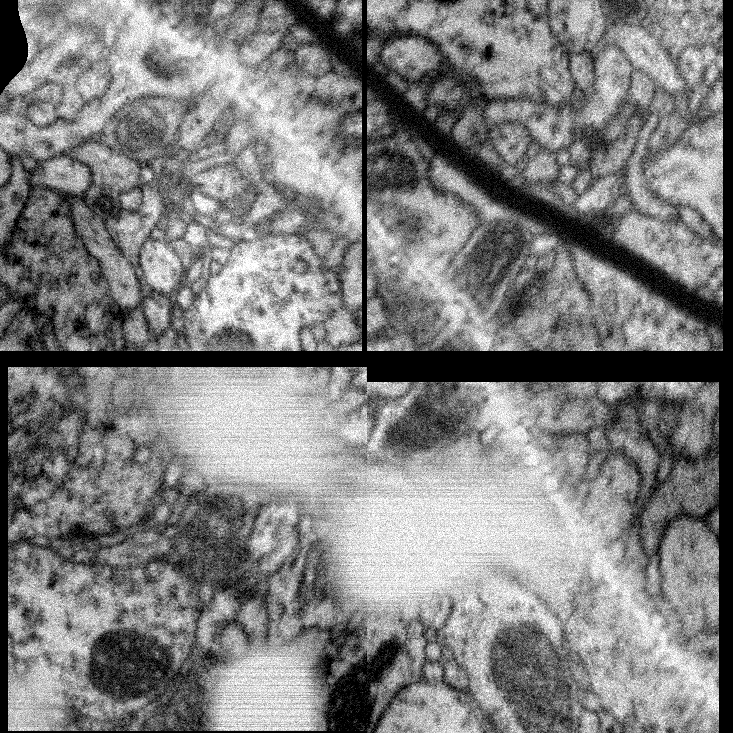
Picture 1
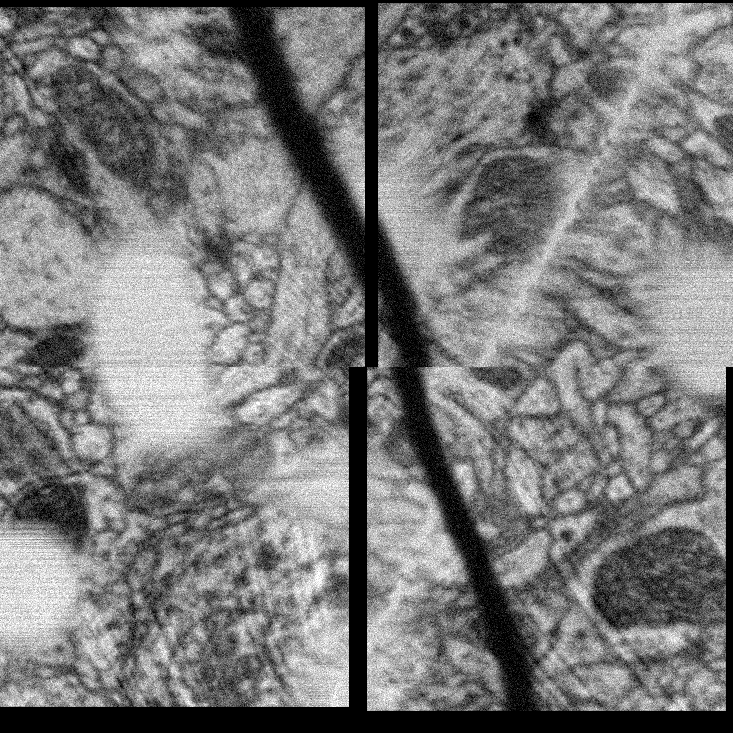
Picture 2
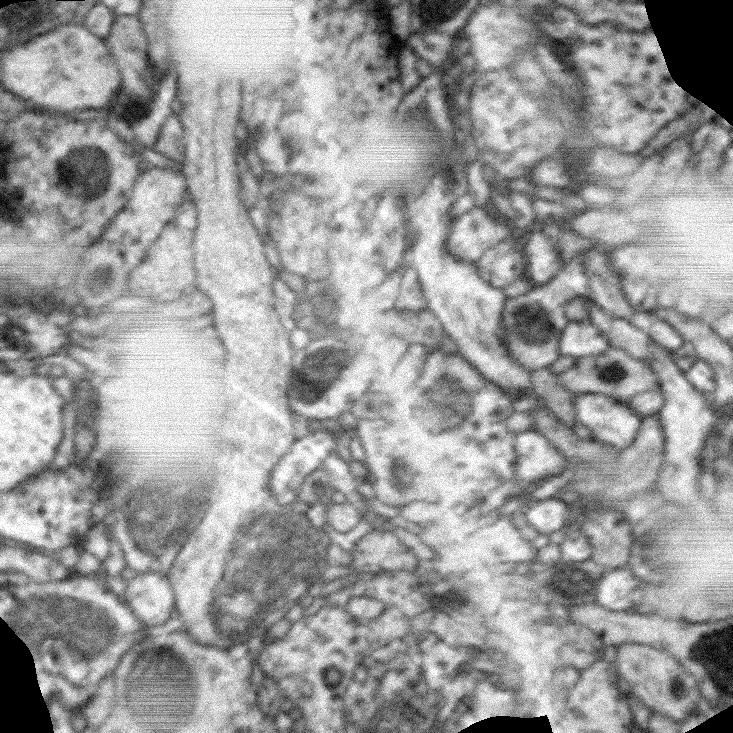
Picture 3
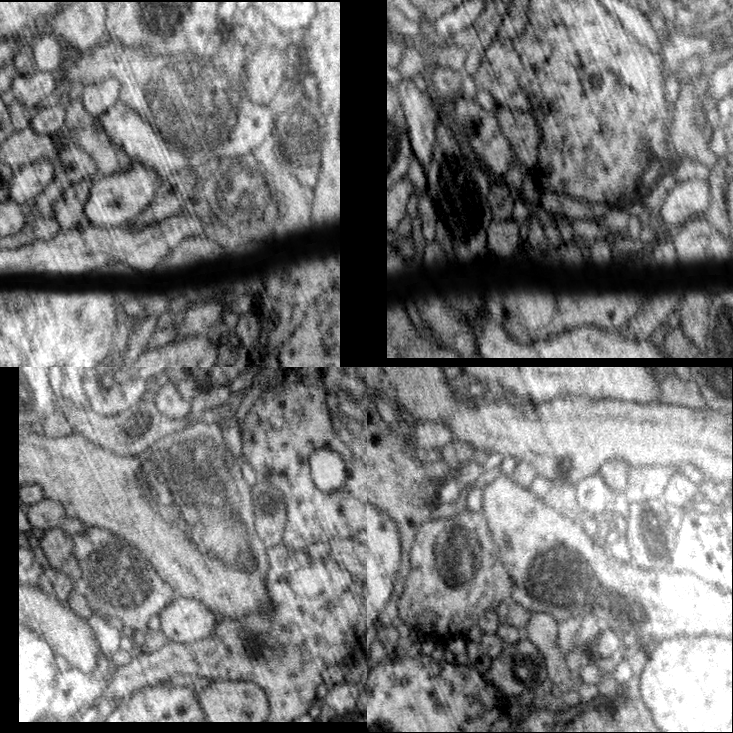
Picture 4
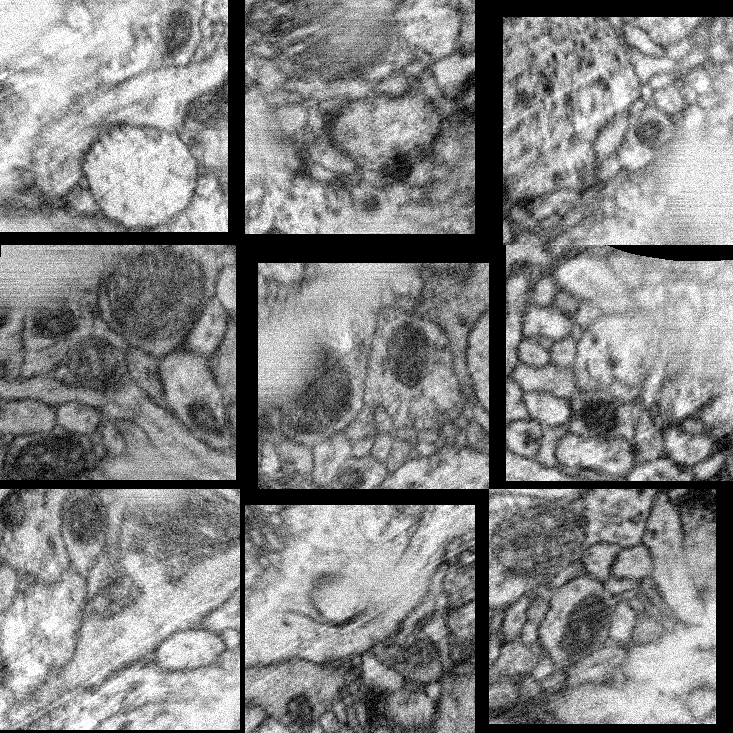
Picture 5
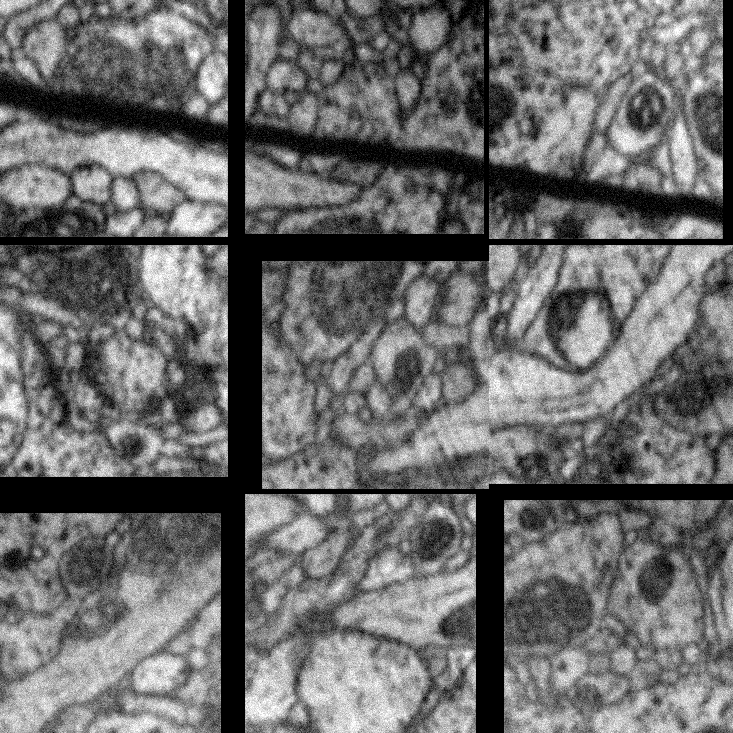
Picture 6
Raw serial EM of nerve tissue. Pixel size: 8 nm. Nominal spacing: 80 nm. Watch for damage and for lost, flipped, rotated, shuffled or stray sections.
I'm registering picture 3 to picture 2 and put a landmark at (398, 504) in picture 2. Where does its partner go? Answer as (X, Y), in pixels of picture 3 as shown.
(422, 533)

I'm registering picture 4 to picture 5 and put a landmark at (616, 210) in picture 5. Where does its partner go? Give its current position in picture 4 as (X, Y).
(513, 217)

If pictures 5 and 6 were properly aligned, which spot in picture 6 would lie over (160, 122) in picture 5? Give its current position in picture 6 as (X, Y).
(403, 639)

